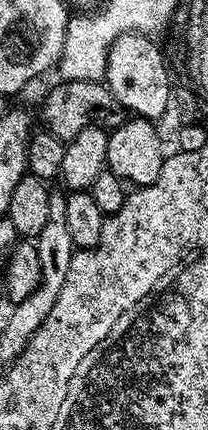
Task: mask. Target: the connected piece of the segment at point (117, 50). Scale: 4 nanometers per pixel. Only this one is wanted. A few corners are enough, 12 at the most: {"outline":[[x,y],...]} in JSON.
{"outline":[[119,35],[103,82],[125,112],[160,121],[173,98],[165,52]]}

